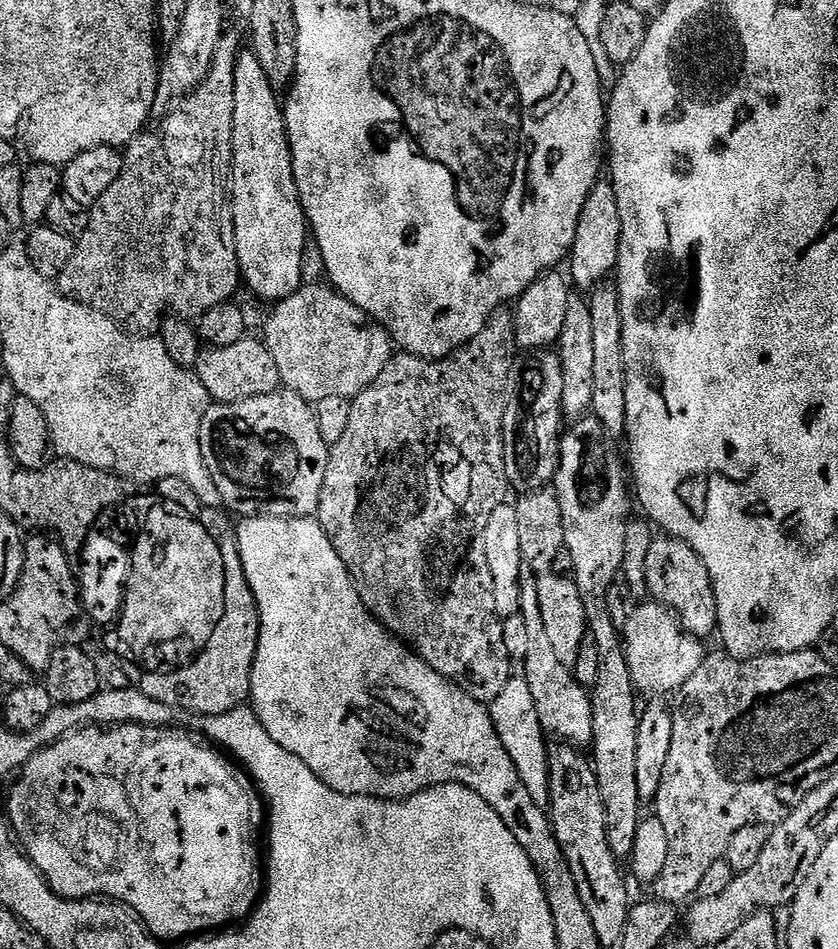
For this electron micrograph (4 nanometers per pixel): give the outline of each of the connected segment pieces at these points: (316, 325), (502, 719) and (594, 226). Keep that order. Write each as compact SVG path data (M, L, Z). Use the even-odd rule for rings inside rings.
M305 283L297 292L290 292L283 300L275 305L276 308L268 316L268 321L264 324L264 336L262 335L262 343L268 347L268 353L272 356L272 365L276 368L276 374L279 383L283 385L289 392L296 392L303 400L315 402L322 398L334 398L335 396L347 396L355 398L363 388L370 386L370 382L374 382L374 378L378 378L378 374L382 374L384 367L389 364L394 355L394 345L392 337L388 335L388 331L382 325L375 322L370 323L370 317L354 302L350 302L346 297L340 295L335 288L320 284Z
M514 674L506 682L502 694L494 698L490 705L494 730L506 746L506 754L510 754L510 762L514 762L514 770L518 770L518 778L526 785L526 791L534 802L543 809L549 807L550 798L550 766L548 765L548 745L544 727L538 722L538 709L534 706L534 697L530 695L530 686L523 675Z
M597 182L590 190L586 198L586 206L582 206L582 214L578 218L578 230L574 234L570 253L571 283L575 287L577 284L580 288L591 290L600 281L609 279L618 262L621 238L622 218L618 214L618 198L614 194L614 186L610 182Z

